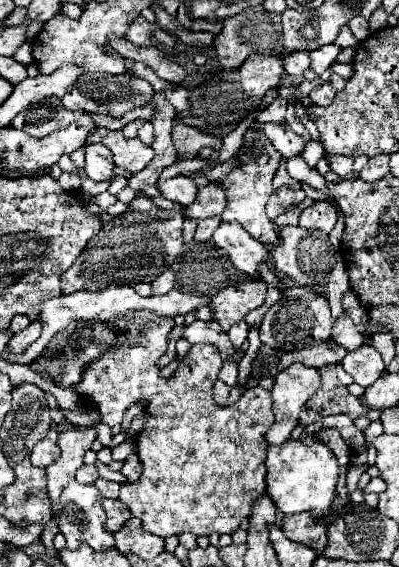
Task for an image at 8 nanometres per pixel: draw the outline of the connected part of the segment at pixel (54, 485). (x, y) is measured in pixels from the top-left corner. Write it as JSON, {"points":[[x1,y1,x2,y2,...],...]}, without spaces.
{"points":[[71,427,63,433,59,433,59,449,61,449,61,457,47,467,47,493,51,499,51,511,53,511,53,519,59,521,61,515,61,507,59,507,59,495,61,491,75,479,75,471,79,467,83,467,83,455,89,451,91,443,95,441,95,429,79,429,79,427]]}

